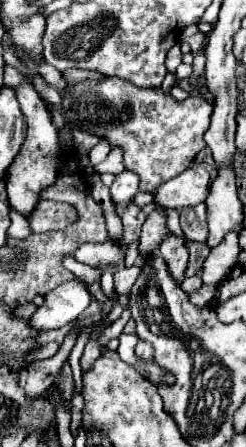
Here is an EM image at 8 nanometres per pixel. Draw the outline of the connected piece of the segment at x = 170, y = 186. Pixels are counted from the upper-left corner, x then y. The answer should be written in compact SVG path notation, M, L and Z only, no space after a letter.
M193 165L185 169L185 173L161 183L151 191L153 201L159 207L193 207L205 201L205 193L209 191L209 171L203 165Z

